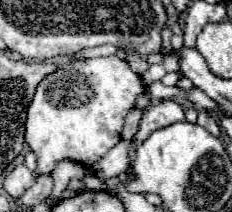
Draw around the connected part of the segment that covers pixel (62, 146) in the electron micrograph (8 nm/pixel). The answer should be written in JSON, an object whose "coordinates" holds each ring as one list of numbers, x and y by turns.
{"coordinates":[[119,56,69,62,41,80,27,110,25,142,37,154,37,176,51,174,63,160,91,168,109,148,121,142,123,120,145,84]]}

